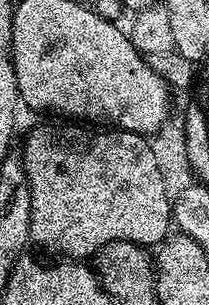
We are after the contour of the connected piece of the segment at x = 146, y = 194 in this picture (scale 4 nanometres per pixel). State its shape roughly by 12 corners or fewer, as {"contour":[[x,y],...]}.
{"contour":[[39,125],[30,240],[155,247],[173,201],[144,134]]}

